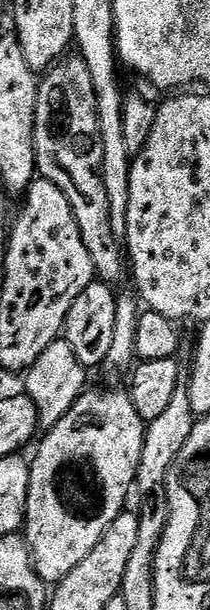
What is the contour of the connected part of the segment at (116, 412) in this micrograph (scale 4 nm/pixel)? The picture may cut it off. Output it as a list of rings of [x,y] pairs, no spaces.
[[[93,389],[83,391],[82,396],[72,405],[72,409],[68,409],[68,413],[64,413],[64,417],[60,417],[58,424],[49,428],[41,436],[41,439],[43,438],[42,444],[39,445],[38,452],[35,453],[34,459],[32,458],[30,463],[30,484],[28,485],[28,501],[26,502],[24,538],[30,547],[30,560],[34,562],[34,569],[42,578],[43,583],[56,585],[61,579],[68,577],[68,573],[72,569],[76,569],[76,565],[80,565],[80,561],[84,561],[84,557],[88,557],[88,553],[92,553],[92,549],[96,549],[96,541],[100,541],[104,529],[108,529],[108,525],[112,525],[112,521],[116,521],[116,517],[127,510],[126,498],[129,497],[130,491],[132,495],[134,478],[140,463],[140,449],[145,436],[146,423],[140,417],[140,413],[136,413],[130,396],[125,390],[93,391]]]

